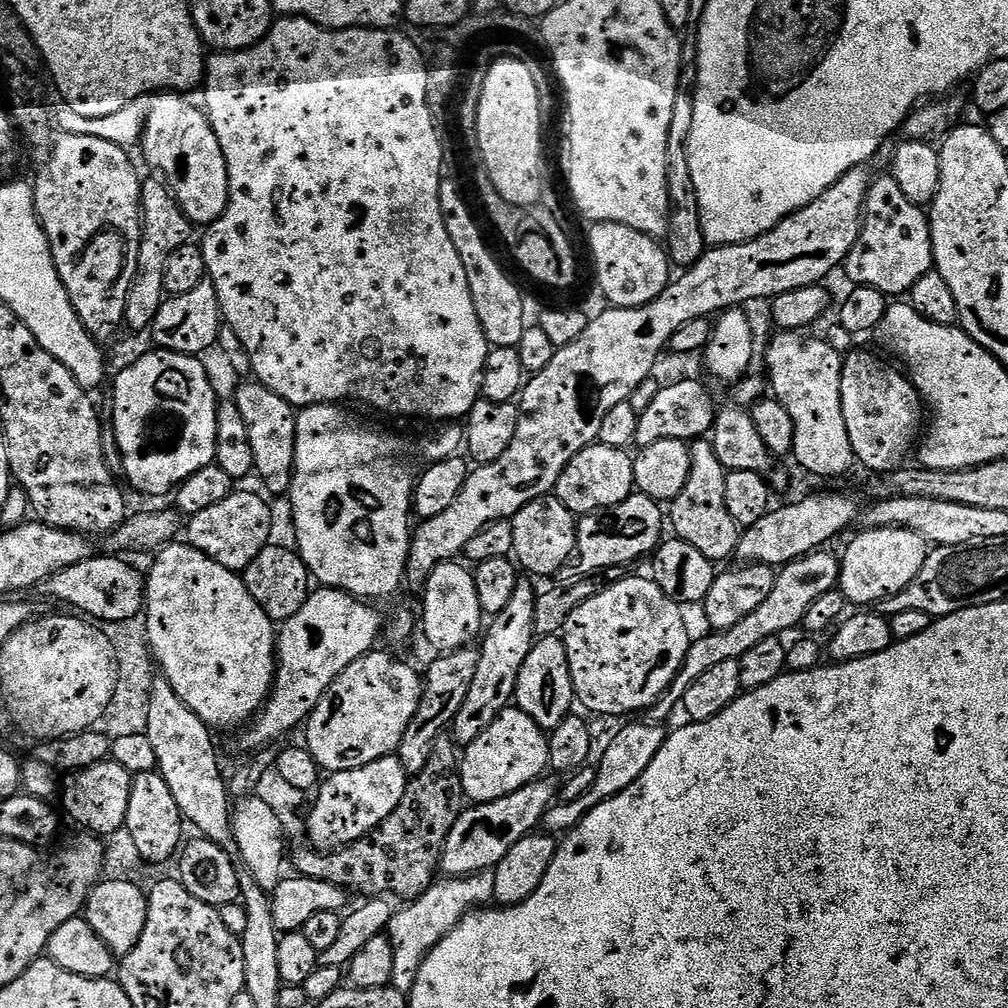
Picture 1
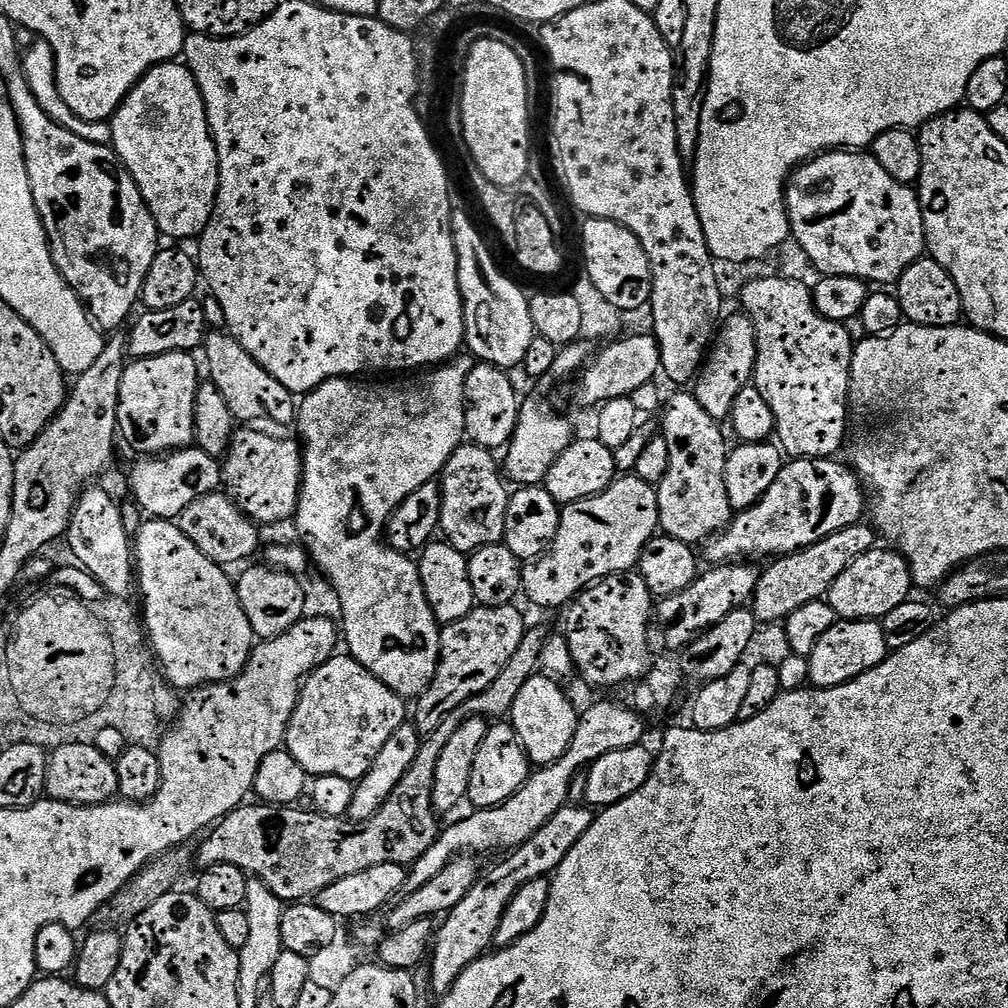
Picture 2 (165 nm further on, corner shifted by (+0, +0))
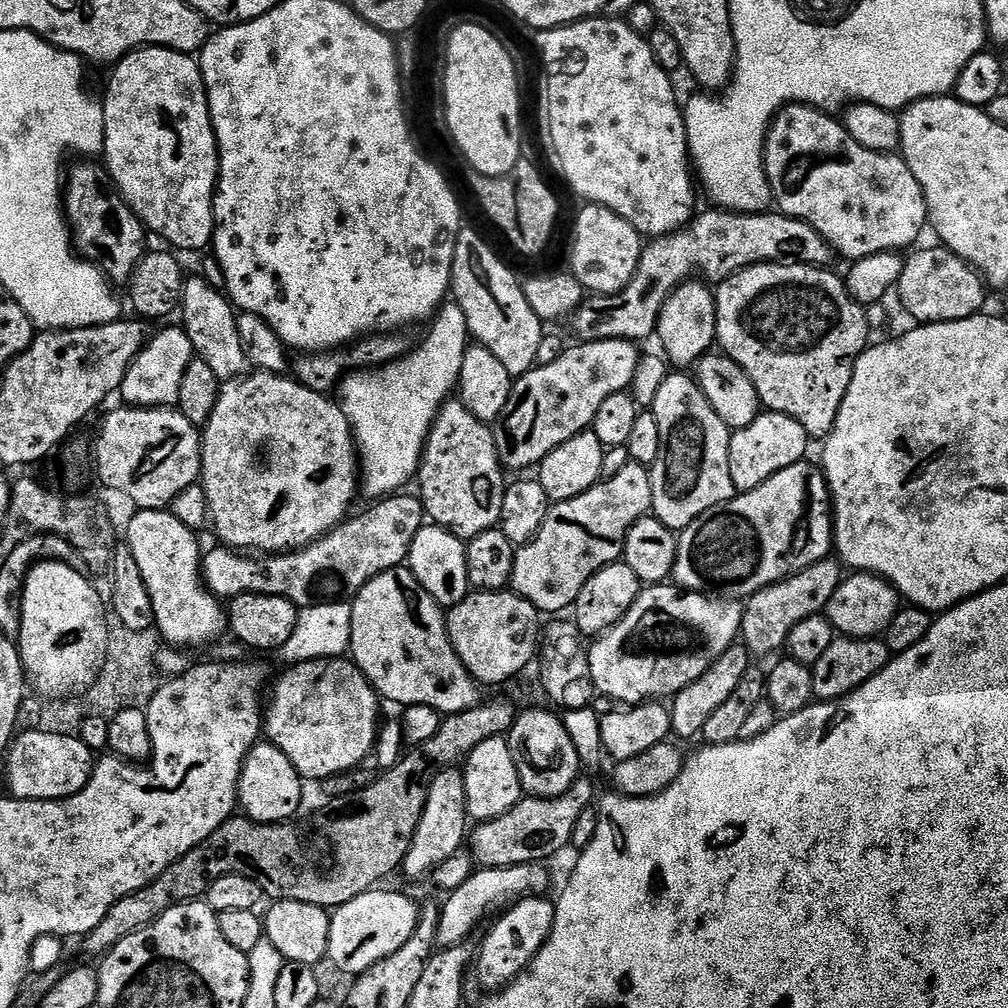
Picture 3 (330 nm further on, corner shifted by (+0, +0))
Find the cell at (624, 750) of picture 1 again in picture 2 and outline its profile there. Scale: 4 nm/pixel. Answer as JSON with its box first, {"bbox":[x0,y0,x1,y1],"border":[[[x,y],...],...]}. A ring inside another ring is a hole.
{"bbox":[430,806,594,997],"border":[[[565,806],[562,810],[558,810],[558,814],[554,814],[554,818],[550,818],[550,822],[546,822],[546,826],[542,826],[542,830],[538,830],[538,834],[534,834],[534,838],[529,838],[526,842],[522,842],[522,846],[513,848],[511,852],[503,857],[501,864],[496,864],[488,873],[481,875],[470,890],[470,894],[466,894],[466,898],[462,898],[462,902],[458,902],[458,906],[454,906],[454,910],[450,910],[442,920],[444,925],[439,925],[438,931],[434,936],[434,949],[430,954],[431,973],[431,991],[437,992],[437,997],[444,997],[448,991],[454,986],[454,982],[458,978],[458,974],[462,974],[462,970],[466,970],[466,966],[470,966],[475,960],[479,960],[485,955],[496,943],[496,931],[498,930],[498,922],[502,922],[502,914],[506,914],[506,906],[510,906],[510,900],[514,898],[514,894],[518,894],[518,890],[522,890],[522,886],[526,886],[526,882],[534,882],[551,877],[558,866],[562,866],[562,862],[571,856],[575,848],[579,848],[582,834],[586,834],[590,830],[594,819],[593,809],[587,806]]]}

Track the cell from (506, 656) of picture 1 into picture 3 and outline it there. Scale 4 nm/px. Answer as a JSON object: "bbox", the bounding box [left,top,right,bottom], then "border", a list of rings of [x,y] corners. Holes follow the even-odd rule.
{"bbox":[402,766,470,880],"border":[[[456,766],[443,768],[433,775],[430,782],[430,790],[426,794],[426,810],[418,822],[418,830],[404,859],[402,872],[412,880],[420,880],[423,876],[425,879],[438,865],[446,862],[446,858],[465,847],[469,832],[470,821],[466,810],[466,782],[463,771]]]}

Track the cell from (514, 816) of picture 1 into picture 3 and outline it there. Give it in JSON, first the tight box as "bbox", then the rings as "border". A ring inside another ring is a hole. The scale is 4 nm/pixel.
{"bbox":[327,886,420,978],"border":[[[377,886],[370,892],[358,894],[358,898],[350,898],[350,902],[335,909],[331,917],[327,963],[329,965],[332,963],[338,971],[345,972],[348,978],[355,978],[366,970],[370,970],[370,966],[382,962],[382,958],[390,958],[394,950],[402,950],[402,946],[410,942],[416,923],[420,921],[420,904],[412,901],[408,896],[403,896],[400,892],[387,892],[384,886]]]}

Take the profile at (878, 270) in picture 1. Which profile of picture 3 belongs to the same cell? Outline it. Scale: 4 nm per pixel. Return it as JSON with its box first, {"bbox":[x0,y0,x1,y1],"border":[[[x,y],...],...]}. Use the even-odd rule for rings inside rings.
{"bbox":[764,104,928,262],"border":[[[787,104],[780,109],[768,139],[764,141],[764,169],[772,191],[775,207],[786,216],[806,222],[826,238],[837,257],[845,256],[848,262],[866,258],[870,254],[900,252],[911,249],[928,224],[928,207],[918,178],[906,166],[899,154],[866,150],[858,146],[835,115],[812,108],[808,104]]]}

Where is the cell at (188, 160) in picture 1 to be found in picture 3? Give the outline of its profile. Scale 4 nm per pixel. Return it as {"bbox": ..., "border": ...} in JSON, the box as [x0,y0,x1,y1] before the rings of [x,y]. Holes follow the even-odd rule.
{"bbox":[102,48,220,252],"border":[[[137,48],[117,60],[111,72],[108,89],[102,95],[102,163],[116,185],[116,191],[152,236],[161,236],[166,243],[173,244],[168,245],[173,249],[185,248],[188,252],[207,249],[216,226],[212,199],[216,196],[216,178],[220,175],[220,150],[216,146],[216,131],[212,129],[208,109],[208,91],[204,88],[197,57],[169,48]]]}

